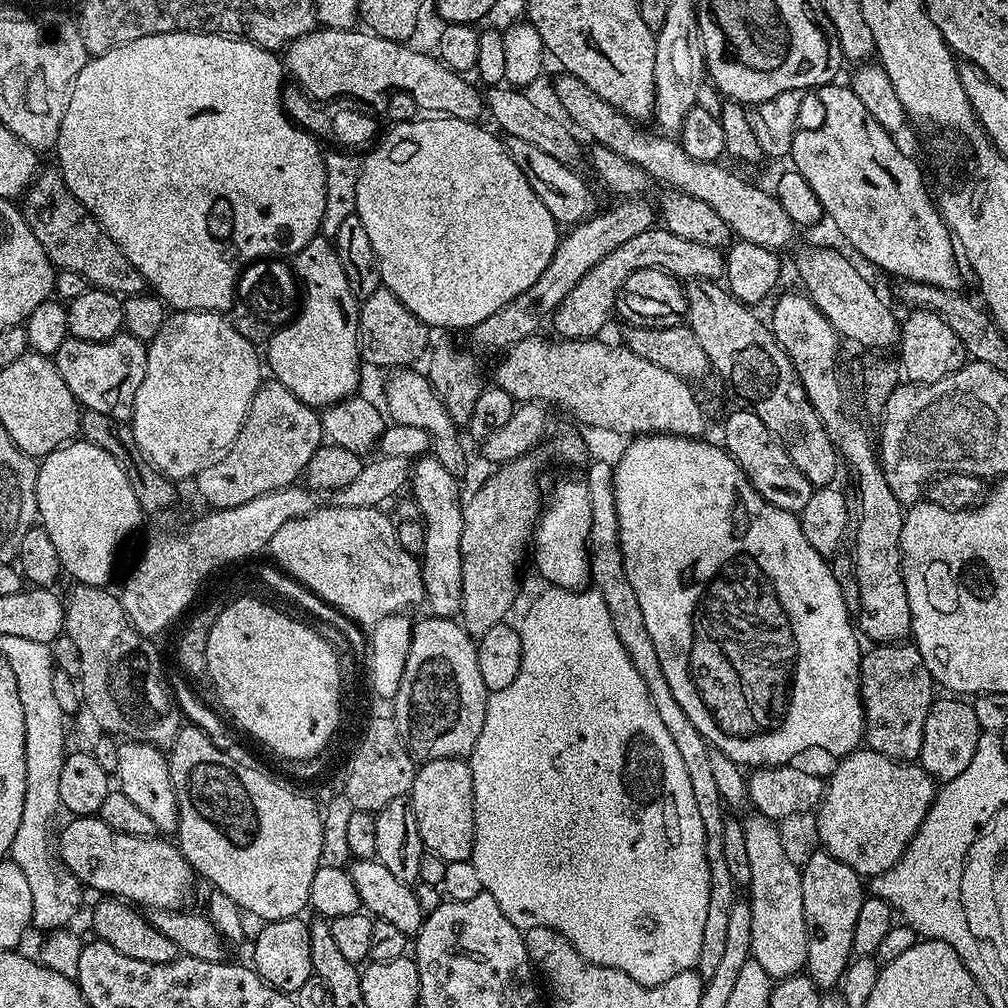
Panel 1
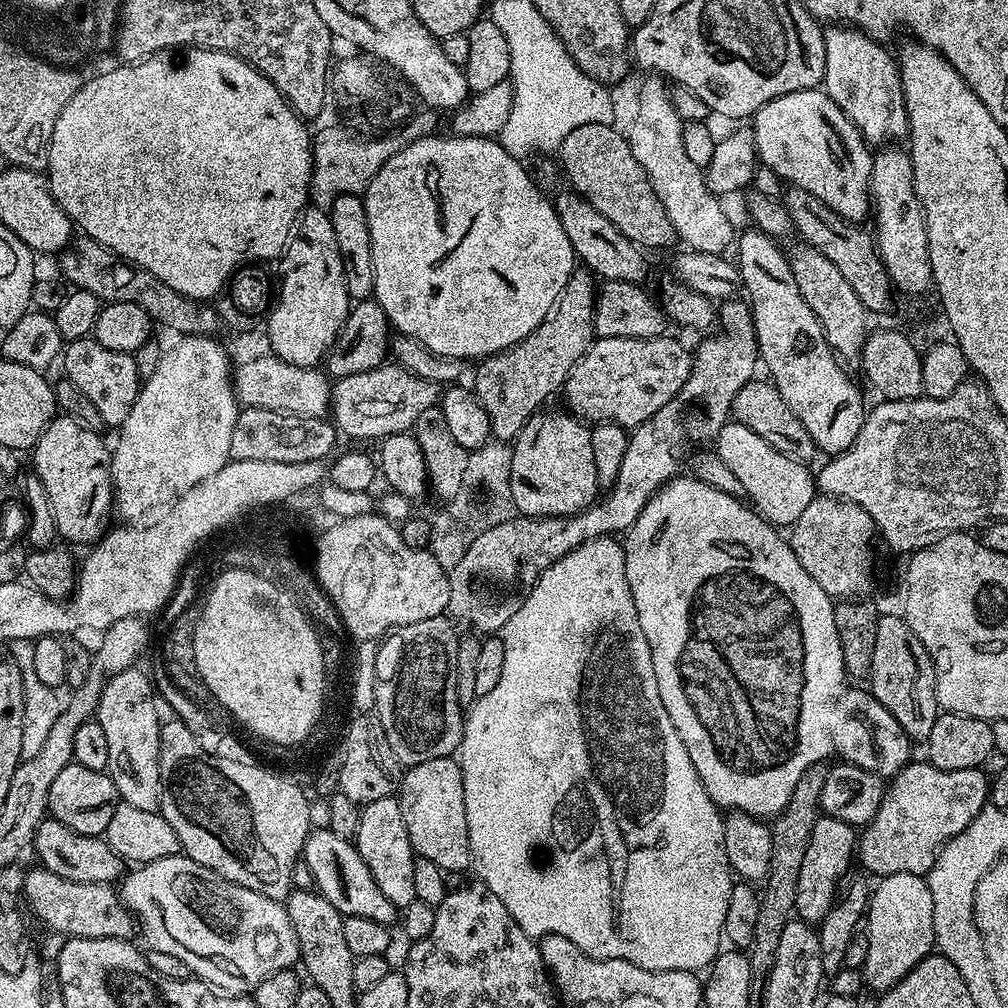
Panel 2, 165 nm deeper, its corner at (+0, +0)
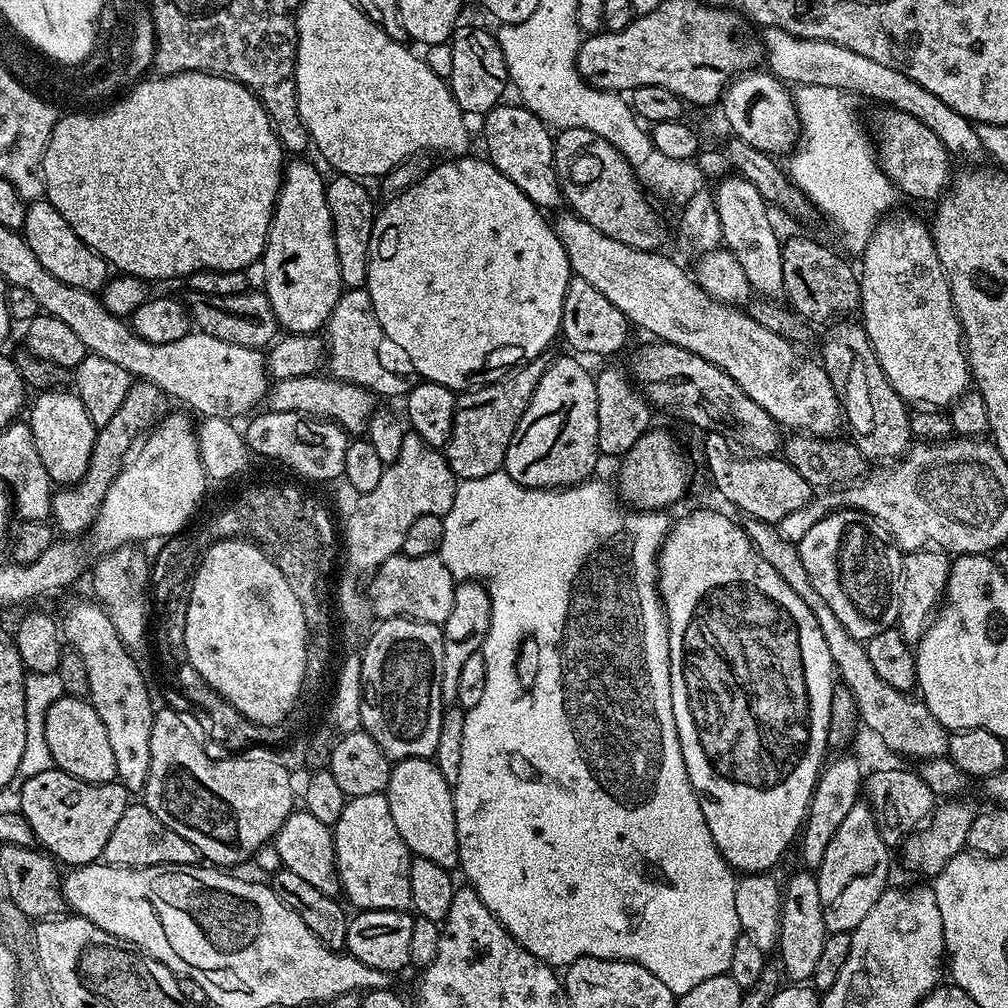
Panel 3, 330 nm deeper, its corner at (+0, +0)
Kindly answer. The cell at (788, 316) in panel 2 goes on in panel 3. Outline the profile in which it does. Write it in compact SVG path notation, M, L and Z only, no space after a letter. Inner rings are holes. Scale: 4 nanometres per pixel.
M729 174L714 188L718 219L721 222L723 247L738 258L742 271L746 273L746 282L750 282L753 293L764 298L776 298L784 291L782 272L782 240L776 237L776 228L772 225L770 205L758 194L751 182L746 182L739 174Z

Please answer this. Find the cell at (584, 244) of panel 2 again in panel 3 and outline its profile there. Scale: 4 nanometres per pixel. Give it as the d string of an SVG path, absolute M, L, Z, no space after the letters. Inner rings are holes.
M502 102L485 113L484 142L488 148L488 159L495 168L513 184L536 206L542 210L558 207L563 203L560 184L557 182L556 167L553 165L553 138L551 129L538 119L524 105Z

